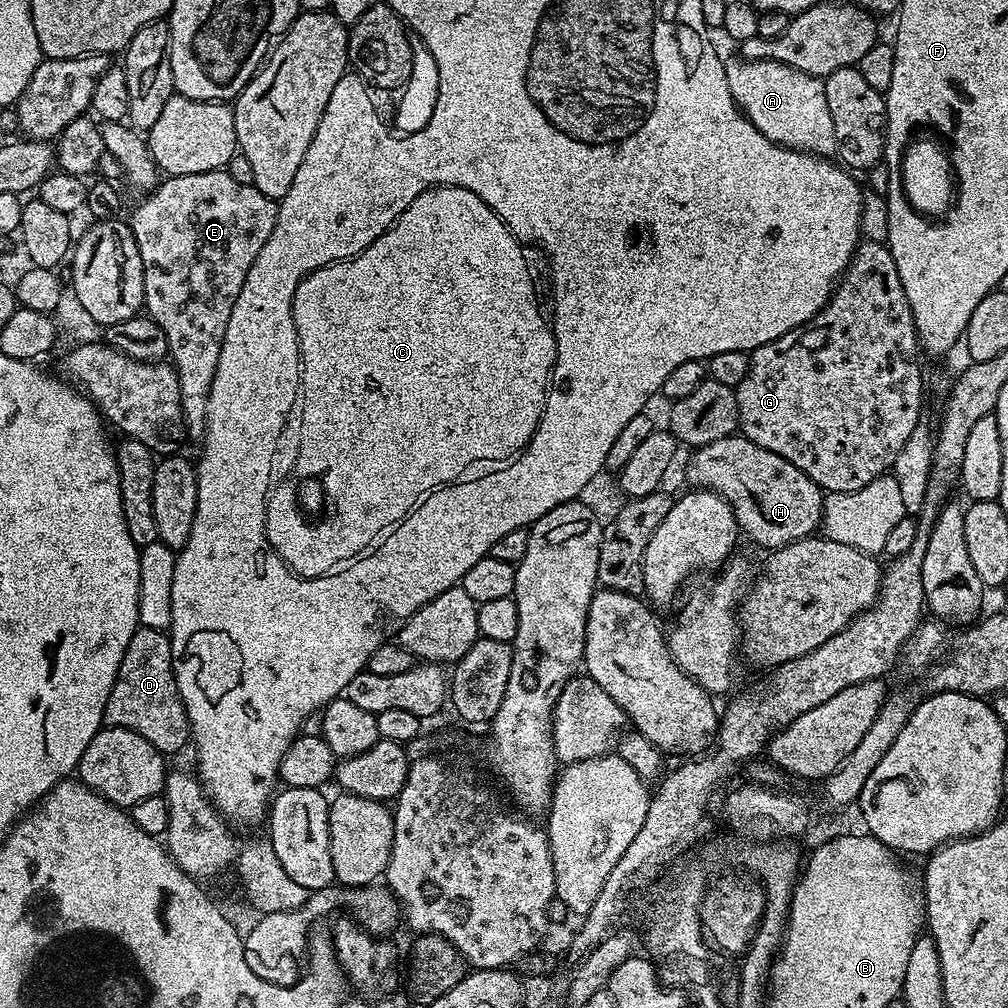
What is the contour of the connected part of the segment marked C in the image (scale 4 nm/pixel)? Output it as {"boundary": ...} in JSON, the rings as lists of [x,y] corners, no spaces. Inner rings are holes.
{"boundary":[[[433,186],[427,188],[422,194],[418,194],[418,198],[414,198],[414,202],[410,202],[410,206],[406,206],[406,210],[396,219],[396,223],[385,230],[374,242],[370,242],[370,246],[366,246],[357,256],[350,260],[338,260],[314,270],[310,275],[304,277],[303,282],[298,286],[298,290],[294,290],[292,317],[294,318],[298,350],[300,351],[300,391],[298,393],[300,449],[296,452],[296,461],[292,464],[292,473],[281,484],[279,481],[271,489],[268,497],[268,516],[264,519],[264,525],[270,546],[278,553],[284,565],[295,572],[297,576],[306,580],[313,580],[319,576],[331,576],[333,572],[339,572],[349,562],[371,552],[378,546],[382,546],[382,542],[386,542],[389,531],[395,528],[401,520],[407,518],[409,512],[420,503],[423,497],[427,496],[429,492],[435,492],[437,488],[444,487],[445,484],[457,483],[467,473],[464,471],[471,464],[480,464],[483,460],[489,460],[490,463],[496,464],[495,466],[500,466],[524,451],[538,426],[540,415],[544,409],[544,399],[548,396],[552,363],[556,360],[556,337],[553,336],[551,327],[546,323],[546,316],[544,320],[543,314],[540,313],[540,304],[536,301],[536,288],[532,285],[531,274],[528,273],[528,260],[520,248],[523,248],[521,241],[517,240],[515,234],[504,225],[500,215],[494,210],[490,210],[486,206],[486,202],[482,202],[482,198],[478,198],[478,194],[474,194],[465,188]],[[444,400],[456,408],[464,408],[466,415],[476,416],[476,424],[444,424]]]}

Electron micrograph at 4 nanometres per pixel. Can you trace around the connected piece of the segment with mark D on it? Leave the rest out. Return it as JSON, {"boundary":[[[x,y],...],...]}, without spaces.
{"boundary":[[[141,626],[134,638],[130,638],[130,646],[126,646],[104,707],[104,724],[110,728],[134,730],[134,734],[142,734],[150,746],[165,754],[189,747],[188,715],[178,694],[172,665],[172,641],[167,631]]]}

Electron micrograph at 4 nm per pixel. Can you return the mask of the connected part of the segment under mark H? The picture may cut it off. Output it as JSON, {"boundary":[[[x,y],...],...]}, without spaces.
{"boundary":[[[733,434],[726,438],[718,438],[718,442],[710,442],[706,446],[695,449],[688,460],[688,480],[692,488],[706,488],[717,492],[734,510],[734,518],[738,522],[741,533],[749,536],[756,544],[767,550],[785,548],[795,540],[804,540],[813,535],[821,527],[824,519],[825,493],[798,466],[786,462],[786,458],[778,458],[770,450],[750,442],[743,434]]]}

